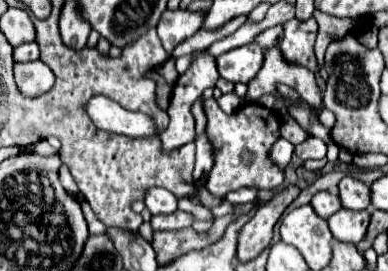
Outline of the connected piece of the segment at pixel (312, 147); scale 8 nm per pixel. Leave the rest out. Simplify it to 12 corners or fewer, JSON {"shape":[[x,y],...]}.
{"shape":[[309,137],[295,147],[301,161],[323,159],[327,145],[321,139]]}

